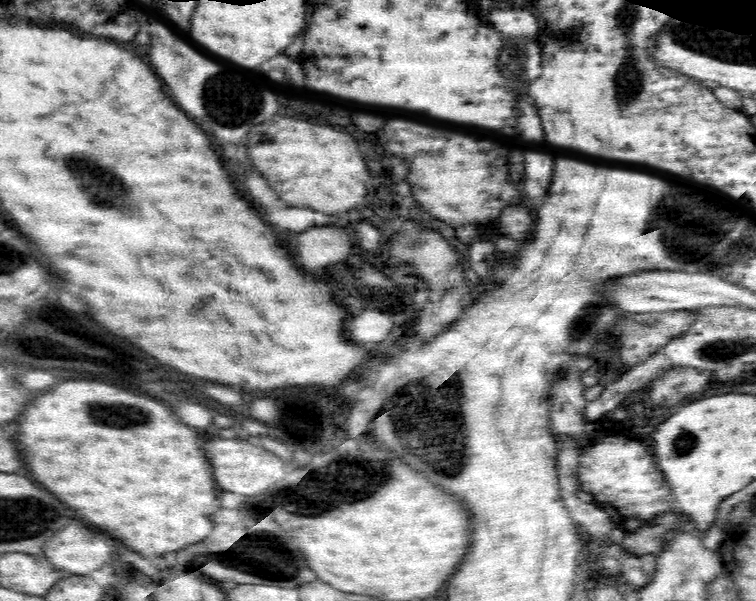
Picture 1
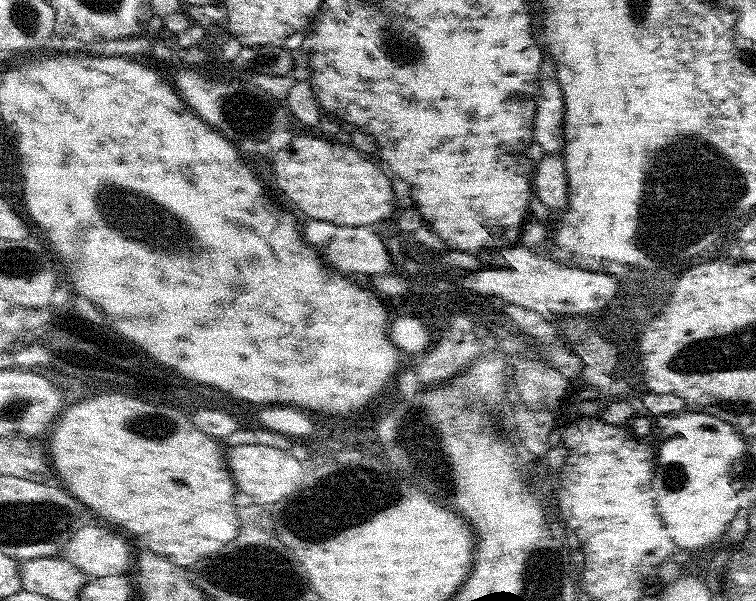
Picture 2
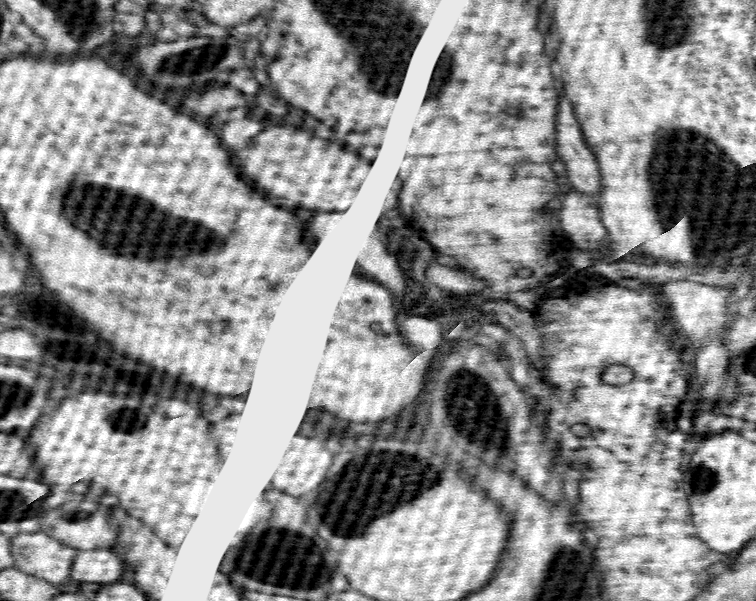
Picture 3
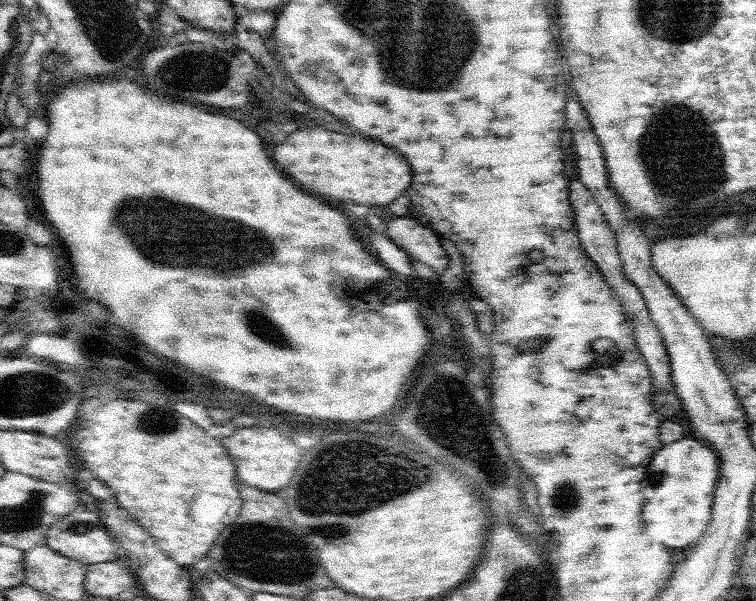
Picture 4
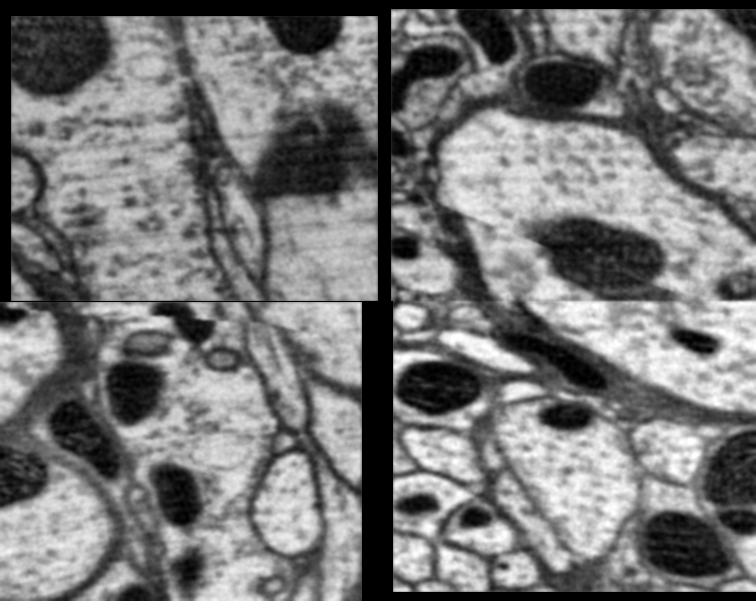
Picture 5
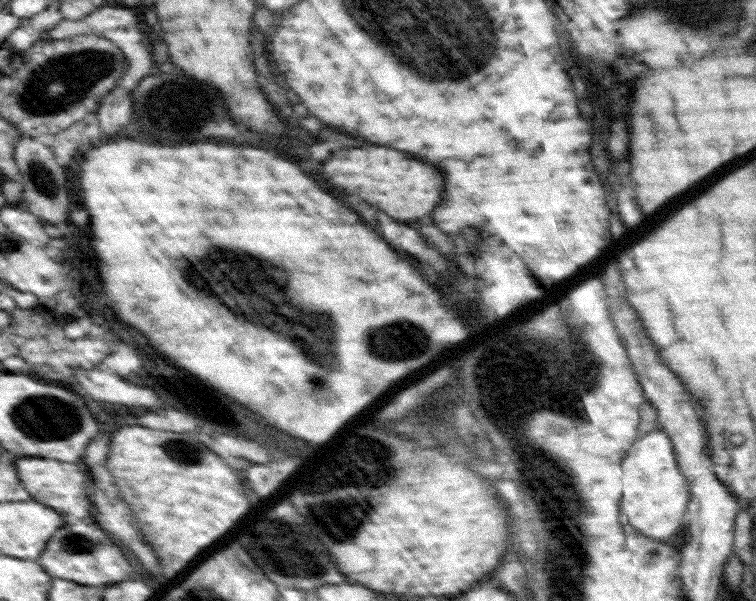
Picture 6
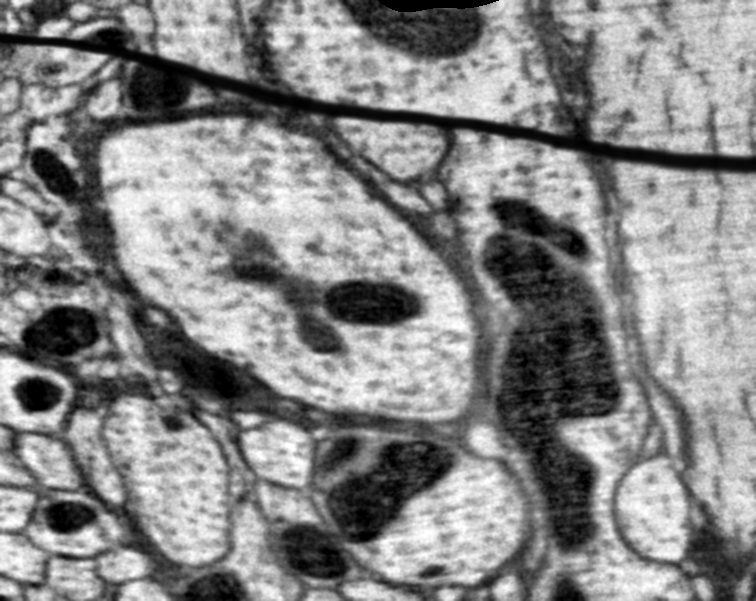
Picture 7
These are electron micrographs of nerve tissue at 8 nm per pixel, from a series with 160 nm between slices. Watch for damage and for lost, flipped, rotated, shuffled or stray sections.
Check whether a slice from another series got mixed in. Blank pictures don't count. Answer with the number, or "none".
none

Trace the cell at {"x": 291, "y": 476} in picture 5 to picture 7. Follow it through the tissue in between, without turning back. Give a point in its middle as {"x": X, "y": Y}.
{"x": 653, "y": 505}

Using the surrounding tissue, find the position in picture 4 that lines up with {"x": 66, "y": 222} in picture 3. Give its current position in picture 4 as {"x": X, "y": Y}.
{"x": 103, "y": 227}

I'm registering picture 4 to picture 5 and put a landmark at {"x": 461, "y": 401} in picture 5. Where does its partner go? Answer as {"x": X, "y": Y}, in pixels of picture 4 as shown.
{"x": 58, "y": 408}

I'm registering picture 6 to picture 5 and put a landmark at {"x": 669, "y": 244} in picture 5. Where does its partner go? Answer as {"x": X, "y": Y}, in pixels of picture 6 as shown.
{"x": 302, "y": 262}

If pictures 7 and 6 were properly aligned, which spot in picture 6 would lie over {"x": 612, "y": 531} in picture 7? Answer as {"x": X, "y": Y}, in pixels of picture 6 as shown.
{"x": 607, "y": 540}

